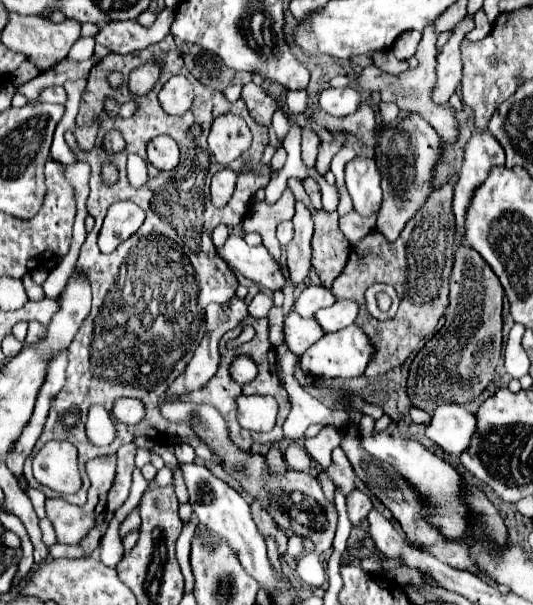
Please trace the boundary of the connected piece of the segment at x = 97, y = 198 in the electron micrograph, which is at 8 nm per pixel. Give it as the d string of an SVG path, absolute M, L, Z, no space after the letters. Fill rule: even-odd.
M167 34L167 38L163 38L155 46L149 46L143 52L133 52L133 54L127 54L127 56L119 56L119 54L111 52L99 64L93 66L93 70L89 74L89 80L87 80L87 88L81 96L79 114L77 114L77 126L83 126L83 124L91 122L93 118L103 120L103 126L101 126L99 136L97 136L97 146L89 154L83 154L77 148L77 144L73 140L73 134L65 132L65 142L77 154L77 160L87 162L91 166L91 180L89 180L91 192L89 192L89 198L87 198L87 212L95 218L97 224L95 224L95 230L91 234L87 234L85 244L81 246L77 266L91 280L93 308L91 308L91 314L85 318L83 326L79 328L75 340L69 346L67 384L63 386L63 390L59 392L59 396L51 404L45 430L43 430L39 442L35 444L32 454L27 458L23 467L23 474L29 487L41 490L47 498L57 498L59 494L53 492L51 488L45 488L43 484L39 484L35 480L32 461L37 452L51 440L71 442L78 450L78 465L82 477L81 490L77 494L61 496L71 504L83 504L85 502L85 496L87 496L90 487L90 481L85 471L87 460L95 458L95 456L113 454L117 450L117 446L129 444L135 436L147 436L151 440L163 440L163 442L171 442L171 444L189 444L189 446L195 448L195 454L199 458L215 462L215 458L211 458L211 448L193 432L193 428L189 424L169 422L167 418L161 416L159 402L163 400L161 394L167 390L167 384L171 382L171 378L177 378L183 372L185 364L191 360L191 352L199 344L199 338L203 338L205 306L211 304L211 302L221 302L223 304L237 290L237 278L233 276L233 270L219 258L217 250L213 248L211 232L219 224L237 226L245 218L245 214L249 210L249 204L253 200L253 194L259 188L267 186L267 182L271 178L271 168L261 162L261 156L263 156L265 144L269 142L269 130L267 130L267 126L259 124L257 120L253 120L249 116L249 110L247 110L247 106L241 98L237 102L229 102L223 96L223 92L209 90L209 88L203 88L203 90L199 90L199 94L195 94L193 106L191 106L191 110L187 110L187 114L181 114L181 116L165 114L165 110L159 106L157 94L159 94L161 86L175 74L183 74L189 80L193 78L189 74L189 70L183 66L181 52L175 46L171 34ZM149 60L151 62L159 60L161 78L157 80L153 90L147 92L145 96L133 94L127 86L129 74L137 66L141 66L141 62L149 62ZM111 70L119 70L125 76L123 86L117 88L117 90L109 88L109 84L107 84L107 74ZM107 98L113 98L117 102L135 100L139 104L139 112L129 120L111 118L105 110L105 100ZM223 112L245 114L245 122L249 124L251 134L253 134L251 148L247 150L247 156L253 158L253 170L241 174L241 178L237 180L235 194L229 200L229 204L225 208L215 208L211 204L209 184L211 184L213 174L223 170L223 166L209 152L207 132L209 132L211 122L215 120L215 116L223 114ZM193 124L201 126L199 136L189 136L189 128ZM111 130L117 130L117 132L123 134L123 138L127 142L125 150L121 150L121 152L107 152L105 150L103 138ZM159 134L167 134L177 142L177 146L181 150L181 160L179 160L177 168L171 170L171 172L159 172L151 164L147 164L149 182L135 188L127 180L127 168L125 168L127 156L129 154L139 154L147 162L145 146L151 138L155 138ZM107 156L119 168L119 182L115 186L103 186L103 182L99 180L101 162ZM115 200L133 200L137 206L141 206L145 210L145 222L127 242L119 244L119 248L115 252L101 254L101 250L97 248L97 234L95 232L99 232L101 222L105 218L105 210ZM173 206L183 210L183 218L181 218L183 226L181 228L175 228L171 224ZM167 328L173 332L173 338L169 342L167 342ZM123 396L131 396L131 398L139 398L139 400L147 402L147 416L135 426L117 424L115 442L109 444L109 446L95 446L87 438L87 432L85 432L87 410L93 404L101 404L105 408L111 408L115 398L123 398Z

